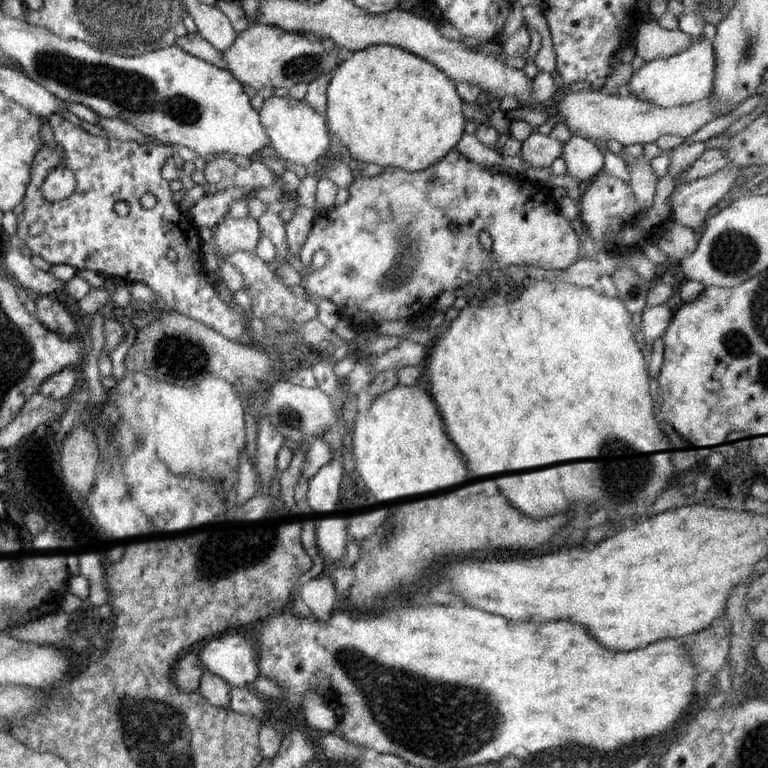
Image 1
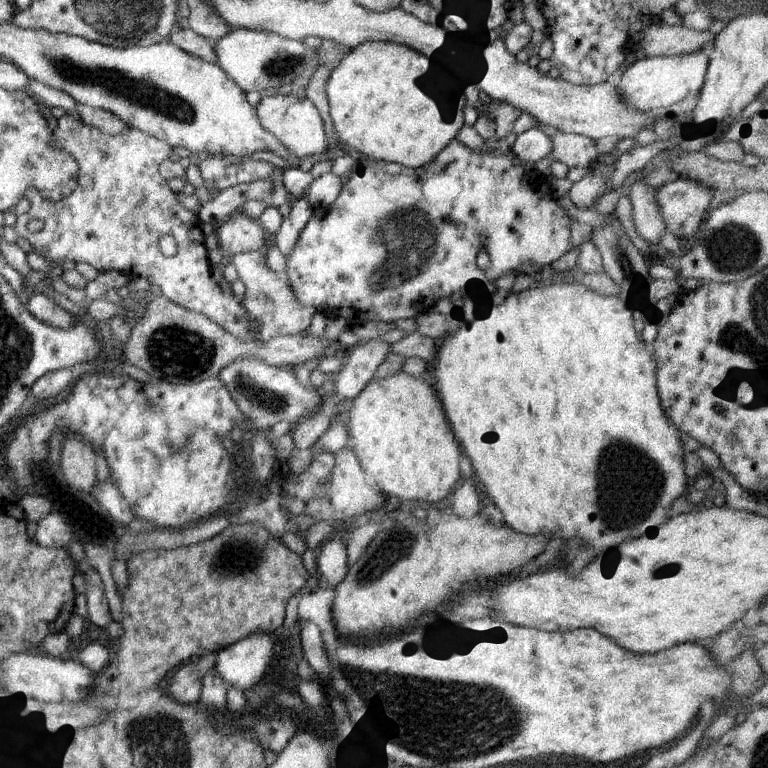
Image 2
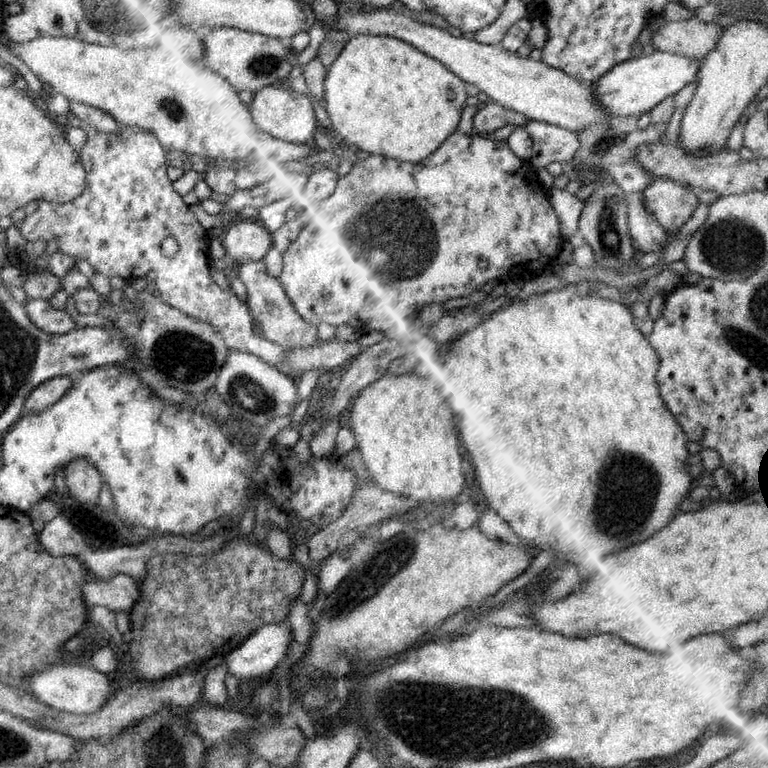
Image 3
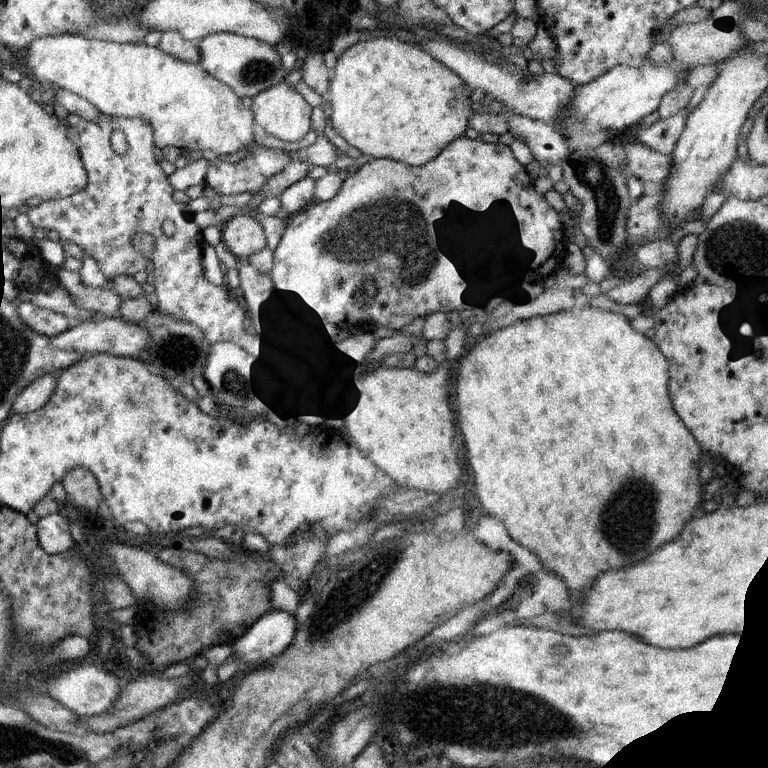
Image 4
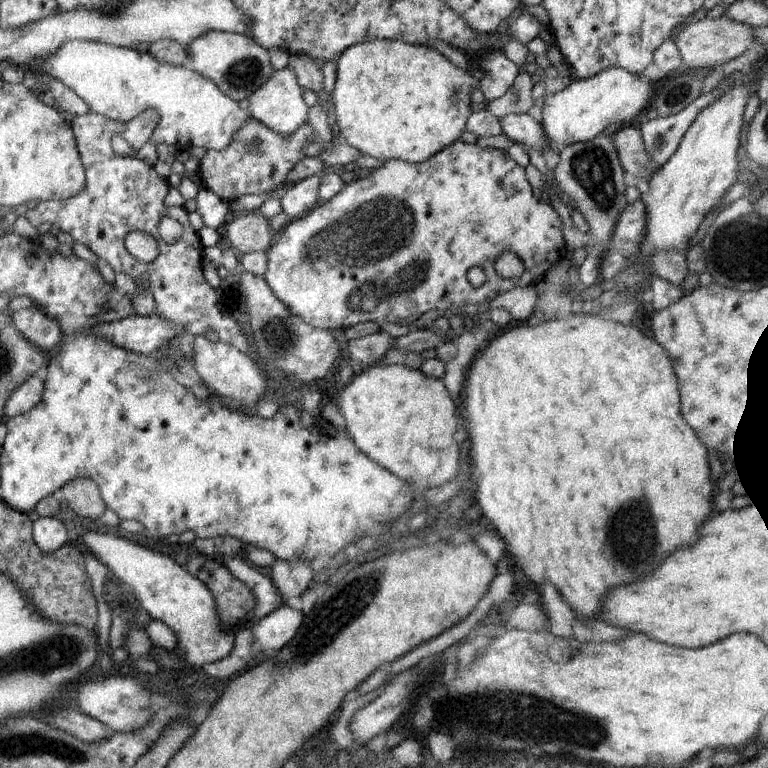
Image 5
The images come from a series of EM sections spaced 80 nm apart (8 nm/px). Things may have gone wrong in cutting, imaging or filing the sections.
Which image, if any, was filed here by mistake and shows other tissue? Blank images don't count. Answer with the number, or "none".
none

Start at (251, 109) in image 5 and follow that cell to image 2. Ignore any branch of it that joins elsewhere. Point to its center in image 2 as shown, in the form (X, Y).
(297, 124)

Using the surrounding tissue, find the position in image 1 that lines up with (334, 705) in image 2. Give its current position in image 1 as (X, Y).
(333, 697)

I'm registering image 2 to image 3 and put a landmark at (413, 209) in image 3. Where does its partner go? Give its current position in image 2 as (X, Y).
(417, 213)

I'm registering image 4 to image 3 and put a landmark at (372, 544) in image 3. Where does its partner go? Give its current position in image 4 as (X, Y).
(368, 540)

